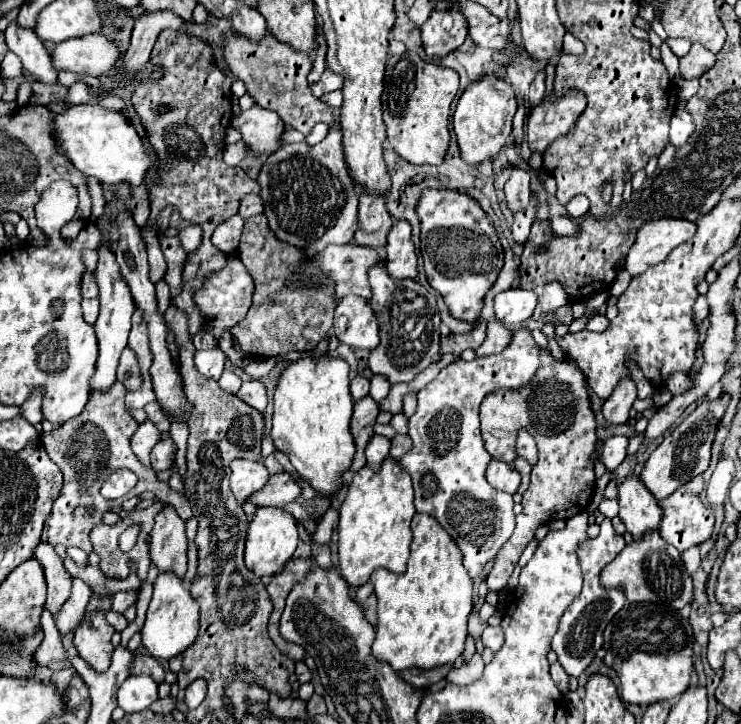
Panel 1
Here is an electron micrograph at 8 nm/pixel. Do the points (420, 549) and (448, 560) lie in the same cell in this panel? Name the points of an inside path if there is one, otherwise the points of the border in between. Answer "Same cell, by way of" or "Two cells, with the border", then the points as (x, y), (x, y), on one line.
Same cell, by way of (430, 557), (436, 565)

